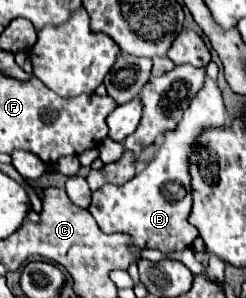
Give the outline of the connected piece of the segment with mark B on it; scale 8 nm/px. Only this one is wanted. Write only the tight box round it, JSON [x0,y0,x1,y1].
[88,77,226,255]

